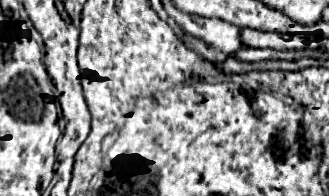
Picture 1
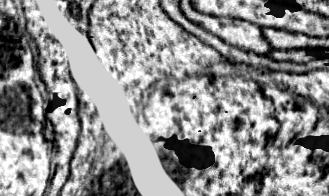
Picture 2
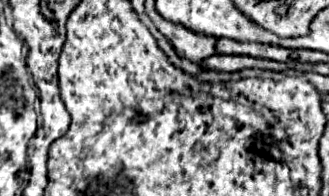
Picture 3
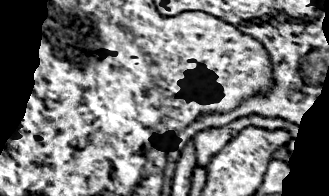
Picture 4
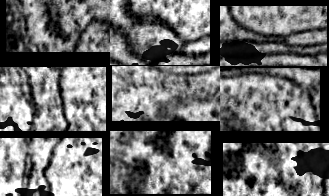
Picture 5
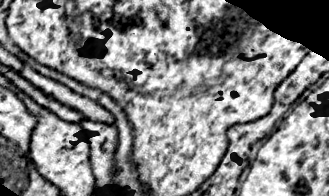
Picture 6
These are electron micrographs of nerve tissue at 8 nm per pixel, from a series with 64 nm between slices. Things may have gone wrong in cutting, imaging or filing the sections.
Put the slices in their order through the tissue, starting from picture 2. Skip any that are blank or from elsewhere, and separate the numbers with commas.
2, 1, 3, 4, 6, 5

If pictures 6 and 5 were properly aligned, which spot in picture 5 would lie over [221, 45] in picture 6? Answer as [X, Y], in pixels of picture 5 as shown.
[121, 185]

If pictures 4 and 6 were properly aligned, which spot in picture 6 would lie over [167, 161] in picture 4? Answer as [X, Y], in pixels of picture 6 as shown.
[85, 86]

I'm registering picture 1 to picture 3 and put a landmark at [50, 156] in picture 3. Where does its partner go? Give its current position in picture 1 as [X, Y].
[71, 158]

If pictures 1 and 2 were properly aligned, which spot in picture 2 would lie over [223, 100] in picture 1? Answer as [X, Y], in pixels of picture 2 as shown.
[237, 100]

